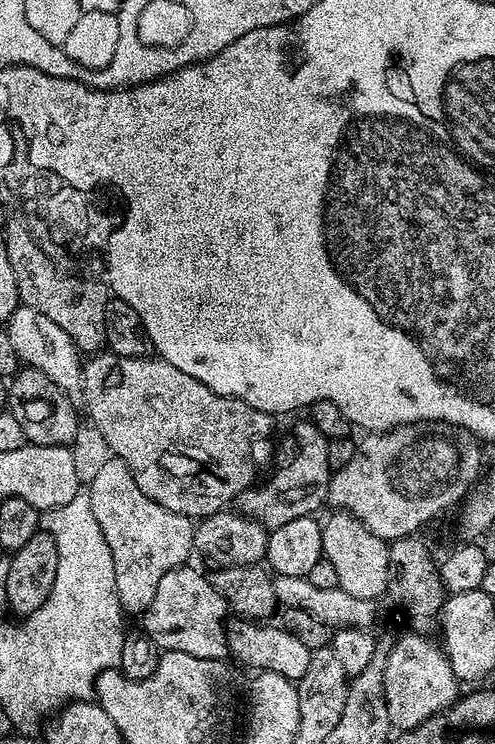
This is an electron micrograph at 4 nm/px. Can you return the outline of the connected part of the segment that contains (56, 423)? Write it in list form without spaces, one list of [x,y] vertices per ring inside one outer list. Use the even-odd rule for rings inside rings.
[[[21,367],[11,377],[7,385],[7,411],[18,418],[22,425],[22,434],[29,444],[38,446],[62,446],[67,448],[75,445],[76,435],[80,432],[80,416],[76,413],[73,397],[67,396],[60,387],[37,368]]]

